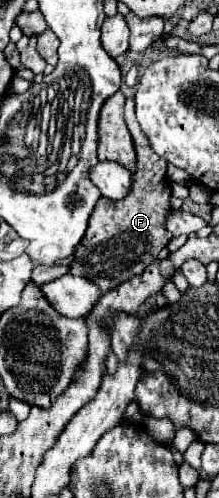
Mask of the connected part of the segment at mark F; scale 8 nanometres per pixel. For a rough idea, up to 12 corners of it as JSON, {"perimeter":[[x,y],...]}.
{"perimeter":[[125,103],[137,153],[129,195],[99,199],[71,275],[101,293],[171,239],[167,161]]}

